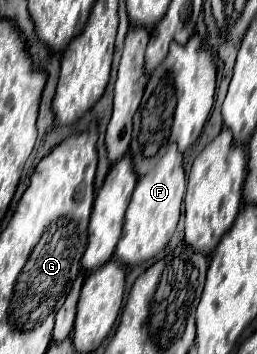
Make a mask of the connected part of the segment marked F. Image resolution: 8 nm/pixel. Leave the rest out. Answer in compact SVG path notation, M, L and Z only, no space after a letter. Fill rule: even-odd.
M170 144L166 156L158 162L158 166L146 176L142 176L136 184L132 202L126 210L122 238L114 252L114 258L120 264L138 266L146 260L152 260L156 254L160 254L166 248L180 220L184 192L186 192L186 174L182 166L182 154L176 150L176 144Z

